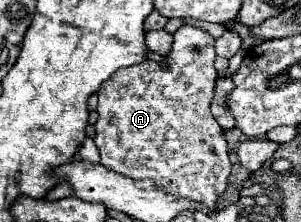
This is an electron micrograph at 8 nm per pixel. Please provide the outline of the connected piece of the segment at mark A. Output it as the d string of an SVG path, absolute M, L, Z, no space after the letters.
M180 26L174 32L172 52L166 56L166 64L144 60L132 68L120 68L98 92L98 122L96 122L96 146L102 156L102 164L132 180L152 178L168 194L186 196L206 206L216 206L218 196L224 192L230 176L228 144L224 130L210 116L210 102L214 98L214 84L218 72L214 68L214 38L198 26Z

